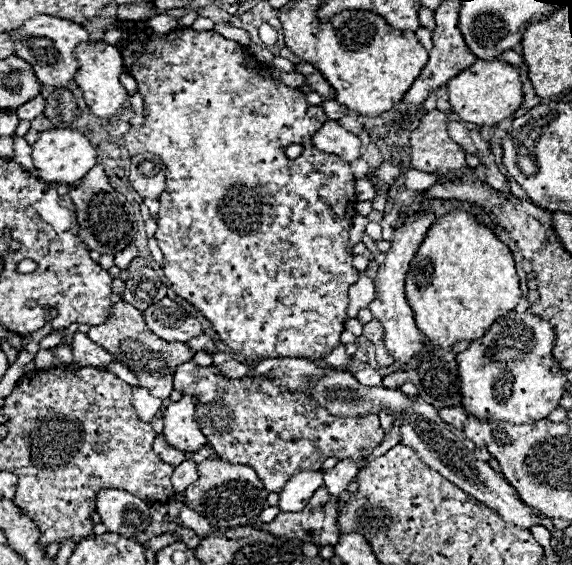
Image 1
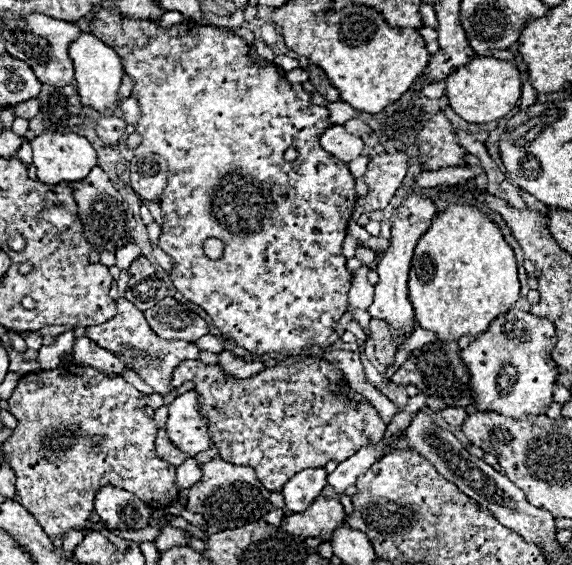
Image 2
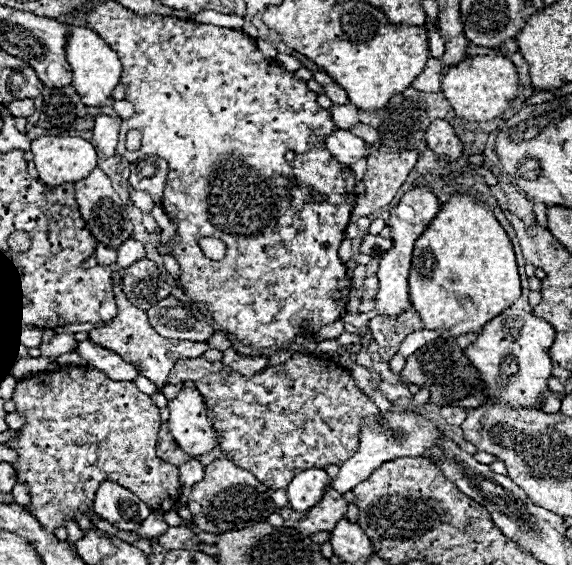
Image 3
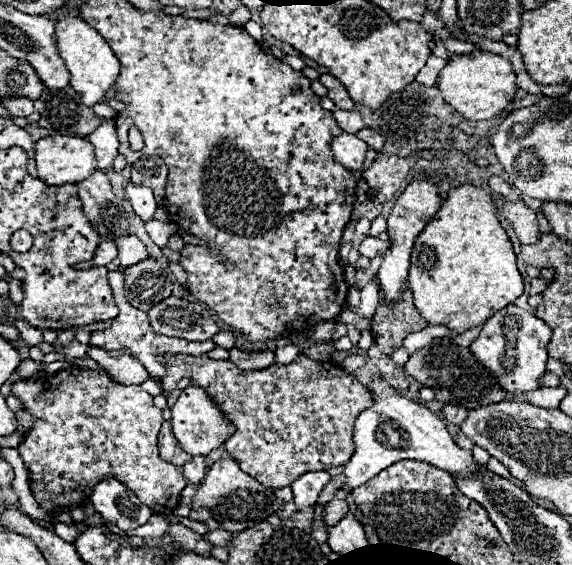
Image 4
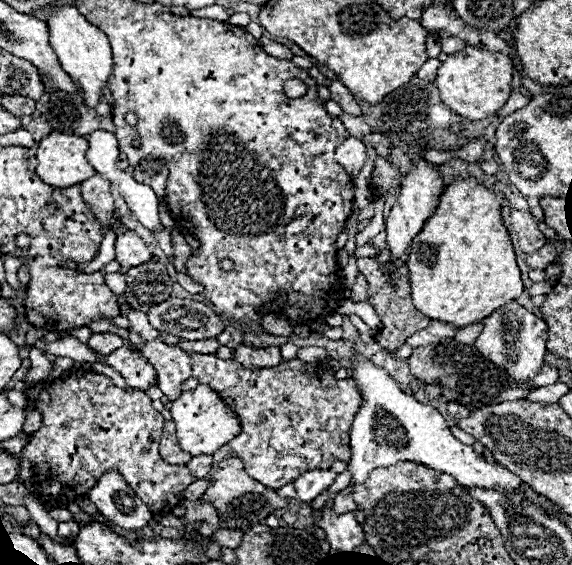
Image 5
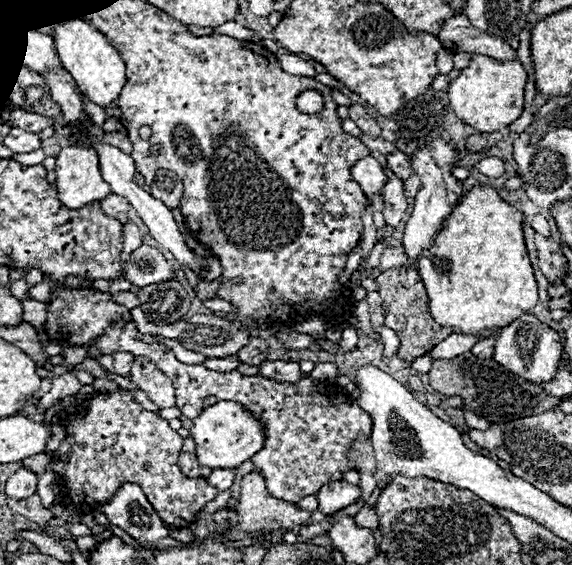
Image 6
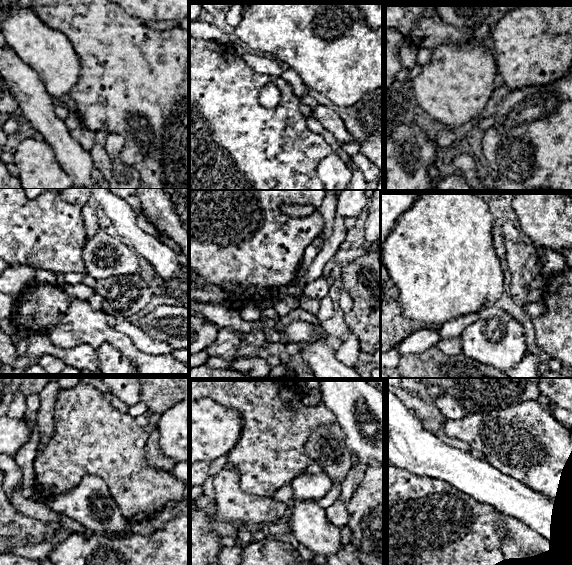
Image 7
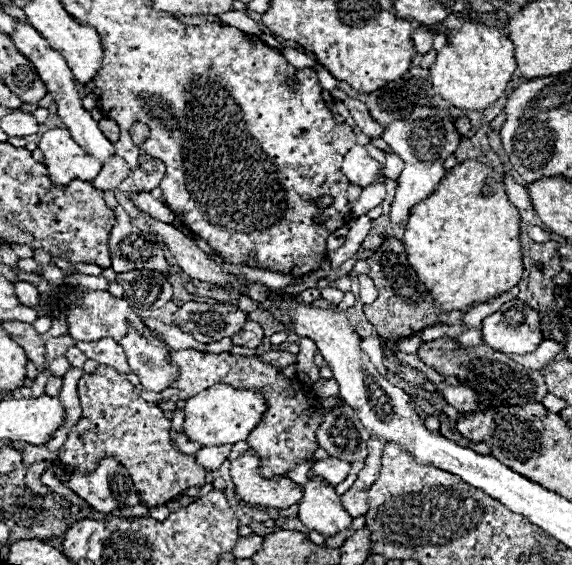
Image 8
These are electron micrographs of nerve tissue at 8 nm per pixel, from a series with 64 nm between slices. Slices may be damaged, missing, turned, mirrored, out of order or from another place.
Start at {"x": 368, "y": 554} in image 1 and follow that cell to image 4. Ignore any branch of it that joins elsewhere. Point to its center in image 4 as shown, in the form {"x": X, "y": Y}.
{"x": 348, "y": 537}

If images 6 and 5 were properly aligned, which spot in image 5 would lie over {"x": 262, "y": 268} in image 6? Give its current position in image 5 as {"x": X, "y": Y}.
{"x": 246, "y": 252}

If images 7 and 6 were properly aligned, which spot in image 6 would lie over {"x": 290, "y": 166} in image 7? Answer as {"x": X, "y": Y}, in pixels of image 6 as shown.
{"x": 328, "y": 170}

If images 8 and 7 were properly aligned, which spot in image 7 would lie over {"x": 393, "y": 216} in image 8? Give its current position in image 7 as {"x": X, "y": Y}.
{"x": 370, "y": 224}

